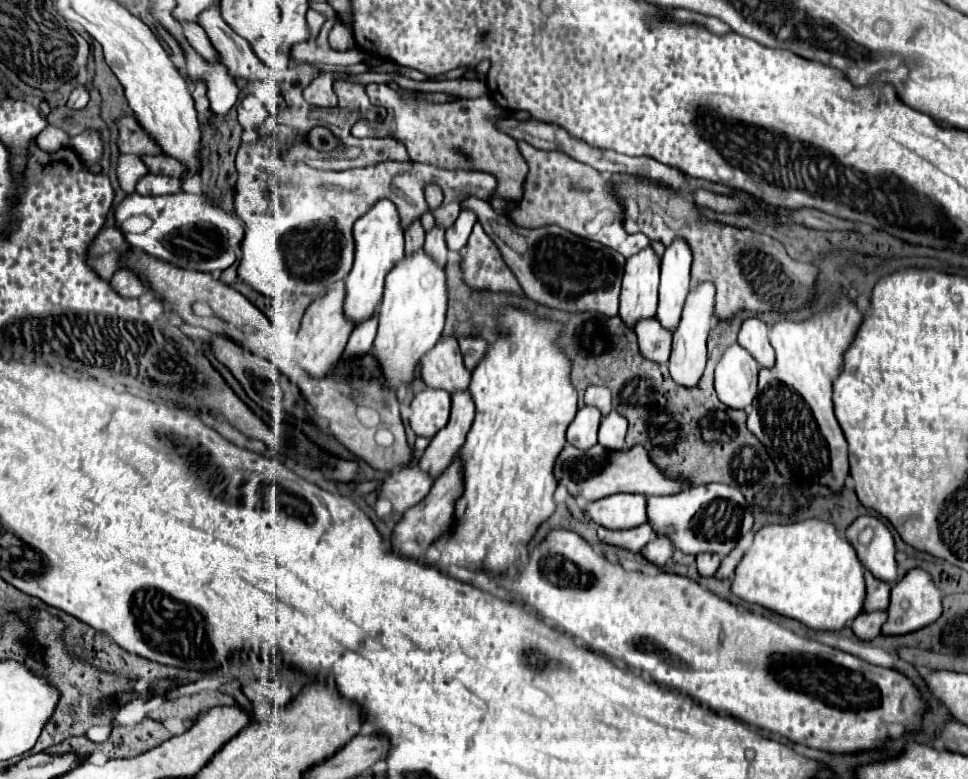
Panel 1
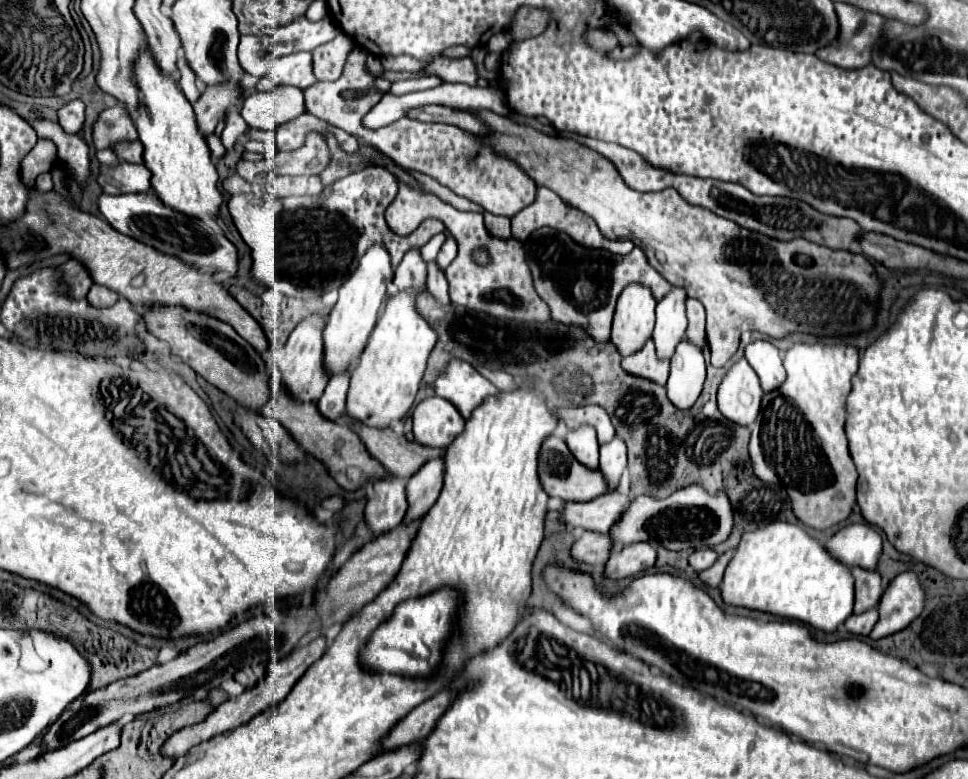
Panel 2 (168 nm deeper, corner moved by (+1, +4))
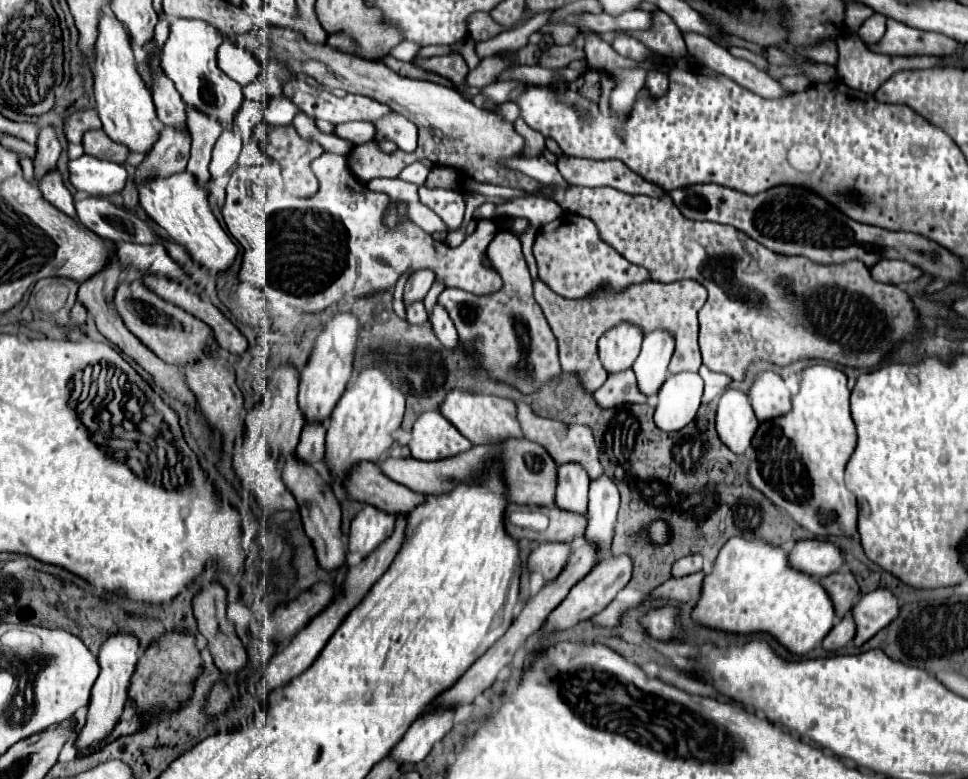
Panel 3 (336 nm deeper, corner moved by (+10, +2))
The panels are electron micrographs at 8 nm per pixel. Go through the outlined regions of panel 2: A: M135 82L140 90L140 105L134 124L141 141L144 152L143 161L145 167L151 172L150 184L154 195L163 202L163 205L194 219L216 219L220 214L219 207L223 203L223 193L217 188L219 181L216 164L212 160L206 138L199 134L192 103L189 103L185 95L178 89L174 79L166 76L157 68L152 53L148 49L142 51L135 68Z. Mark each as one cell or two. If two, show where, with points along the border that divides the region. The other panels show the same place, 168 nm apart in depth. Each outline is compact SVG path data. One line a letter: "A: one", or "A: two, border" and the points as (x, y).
A: one

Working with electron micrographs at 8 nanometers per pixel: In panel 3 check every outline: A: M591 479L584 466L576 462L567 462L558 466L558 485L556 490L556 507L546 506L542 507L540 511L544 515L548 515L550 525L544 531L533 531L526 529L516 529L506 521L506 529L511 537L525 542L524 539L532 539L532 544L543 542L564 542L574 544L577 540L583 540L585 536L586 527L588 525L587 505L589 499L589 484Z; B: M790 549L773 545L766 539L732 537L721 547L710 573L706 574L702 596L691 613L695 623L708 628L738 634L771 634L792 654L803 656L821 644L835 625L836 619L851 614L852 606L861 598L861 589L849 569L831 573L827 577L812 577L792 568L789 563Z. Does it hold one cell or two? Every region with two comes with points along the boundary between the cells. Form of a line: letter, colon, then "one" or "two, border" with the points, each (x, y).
A: two, border (556, 506), (565, 510), (585, 513)
B: two, border (821, 578), (819, 582), (830, 597), (837, 618)

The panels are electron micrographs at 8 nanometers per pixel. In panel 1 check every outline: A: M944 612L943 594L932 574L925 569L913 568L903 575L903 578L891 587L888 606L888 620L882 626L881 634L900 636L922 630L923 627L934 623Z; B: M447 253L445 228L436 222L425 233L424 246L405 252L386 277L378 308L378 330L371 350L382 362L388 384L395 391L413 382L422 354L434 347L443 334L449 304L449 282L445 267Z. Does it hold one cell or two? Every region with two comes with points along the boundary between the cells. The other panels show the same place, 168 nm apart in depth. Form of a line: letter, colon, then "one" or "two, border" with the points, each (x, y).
A: one
B: two, border (424, 245), (433, 256), (444, 266)

